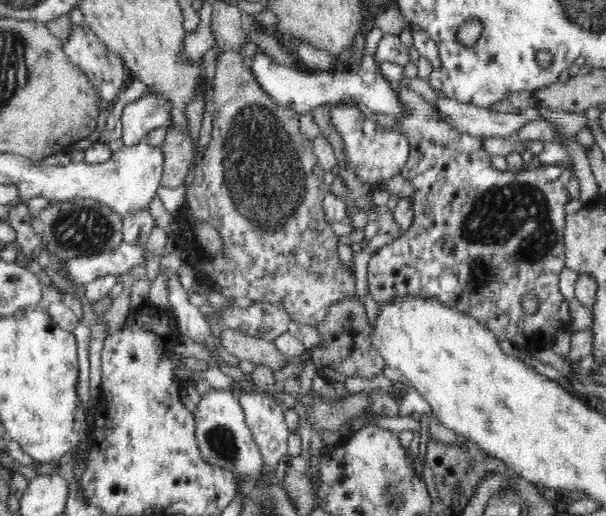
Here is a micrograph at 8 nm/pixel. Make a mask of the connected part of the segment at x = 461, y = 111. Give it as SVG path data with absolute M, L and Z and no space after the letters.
M447 97L437 100L432 106L434 109L439 108L445 114L447 123L451 123L460 132L482 139L511 136L523 125L527 125L527 122L541 116L537 106L520 109L517 113L504 113L481 109Z

